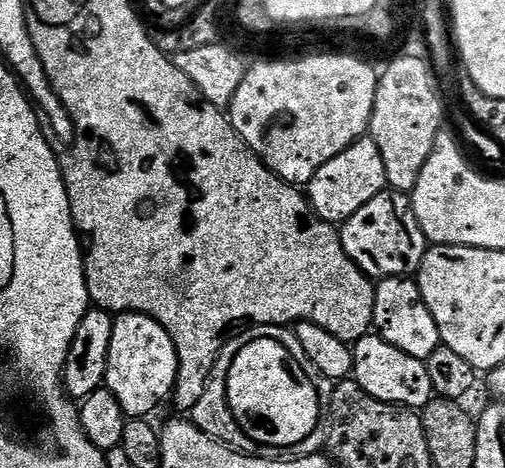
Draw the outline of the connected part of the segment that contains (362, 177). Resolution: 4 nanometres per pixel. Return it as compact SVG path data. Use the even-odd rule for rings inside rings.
M363 136L321 166L308 184L308 197L315 214L322 221L341 224L360 212L368 200L384 189L387 189L386 173L384 160L380 160L380 148L376 148L369 136Z

